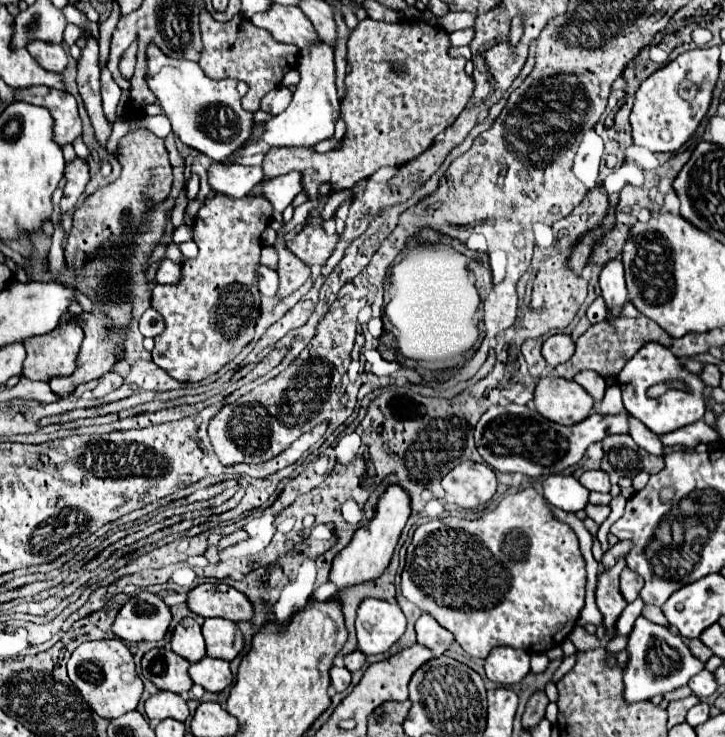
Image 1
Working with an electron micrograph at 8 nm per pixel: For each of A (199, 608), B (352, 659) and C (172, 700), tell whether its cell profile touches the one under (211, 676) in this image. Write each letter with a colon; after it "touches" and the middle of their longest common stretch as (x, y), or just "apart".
A: apart
B: apart
C: apart

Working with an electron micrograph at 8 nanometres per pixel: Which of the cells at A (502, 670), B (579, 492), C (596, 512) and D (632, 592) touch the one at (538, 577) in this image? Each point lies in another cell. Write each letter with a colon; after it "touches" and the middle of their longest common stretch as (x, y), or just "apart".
A: touches (508, 646)
B: touches (544, 498)
C: apart
D: apart

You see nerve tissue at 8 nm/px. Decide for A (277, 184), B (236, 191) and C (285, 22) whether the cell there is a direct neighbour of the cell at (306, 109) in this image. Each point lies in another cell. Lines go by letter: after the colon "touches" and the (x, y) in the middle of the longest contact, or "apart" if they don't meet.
A: apart
B: touches (243, 164)
C: touches (310, 45)

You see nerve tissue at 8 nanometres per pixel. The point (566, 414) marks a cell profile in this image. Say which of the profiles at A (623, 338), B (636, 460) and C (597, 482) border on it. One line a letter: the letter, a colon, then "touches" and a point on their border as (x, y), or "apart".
A: touches (564, 378)
B: apart
C: apart

